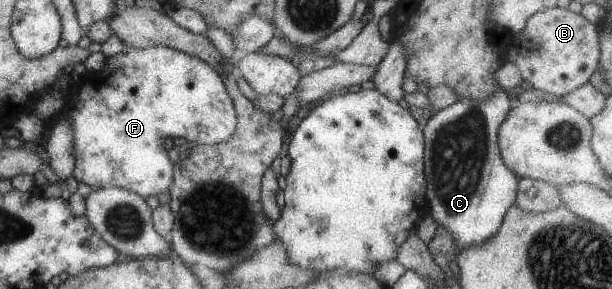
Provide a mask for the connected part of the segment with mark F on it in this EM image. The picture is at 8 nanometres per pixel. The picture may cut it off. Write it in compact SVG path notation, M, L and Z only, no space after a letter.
M159 45L148 48L132 48L125 46L123 51L105 58L101 71L86 71L83 75L78 77L76 82L71 81L70 86L64 93L65 105L63 115L70 117L70 124L72 125L74 169L71 175L77 182L79 181L88 185L91 190L102 187L120 187L140 195L143 199L148 195L157 195L157 193L168 190L168 187L171 185L171 180L173 179L173 164L167 158L167 150L163 148L163 140L165 137L179 136L198 144L223 143L223 141L229 139L229 136L233 133L236 126L234 105L221 82L220 75L202 59L167 46Z

